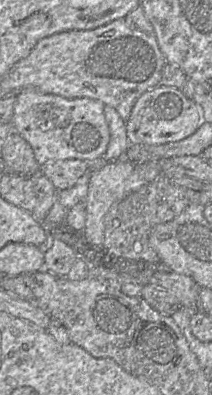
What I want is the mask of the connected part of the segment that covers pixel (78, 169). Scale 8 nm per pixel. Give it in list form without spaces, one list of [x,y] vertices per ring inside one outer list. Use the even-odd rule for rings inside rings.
[[[80,159],[58,160],[44,164],[43,174],[59,190],[72,188],[91,168],[91,164]]]

